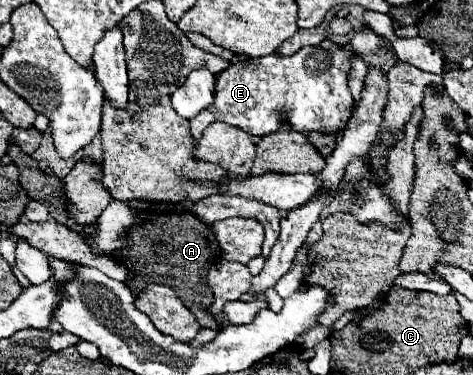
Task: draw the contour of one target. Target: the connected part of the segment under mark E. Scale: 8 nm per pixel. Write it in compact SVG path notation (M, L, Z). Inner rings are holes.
M365 26L344 46L333 40L323 40L321 44L305 46L291 56L269 54L235 62L219 74L215 102L209 106L209 112L215 120L237 126L251 136L275 132L285 118L297 132L343 130L353 112L353 96L347 88L347 52L349 58L353 58L357 50L381 48L387 48L387 40Z

